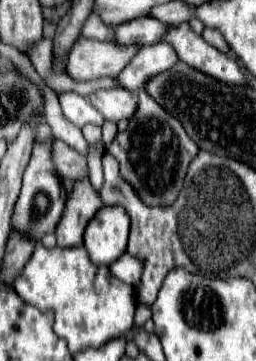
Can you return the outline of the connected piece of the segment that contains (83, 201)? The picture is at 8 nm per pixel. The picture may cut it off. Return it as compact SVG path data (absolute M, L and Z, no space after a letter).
M90 178L74 180L72 192L66 194L64 214L56 226L58 246L68 248L82 244L82 234L88 220L102 208L102 200L98 190L90 184Z

